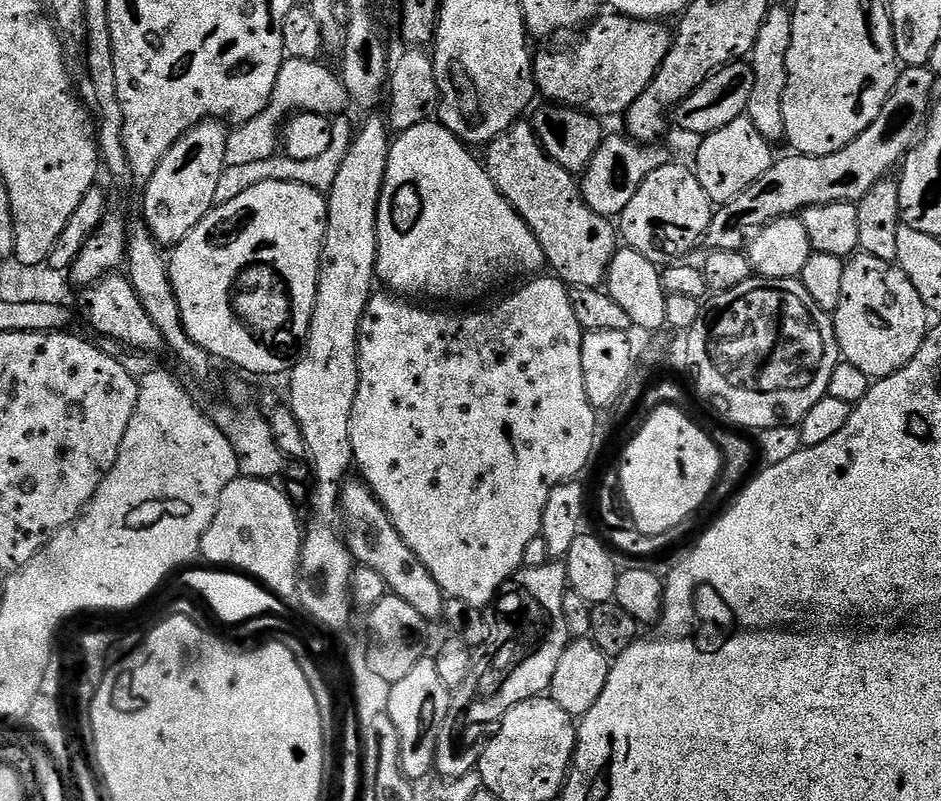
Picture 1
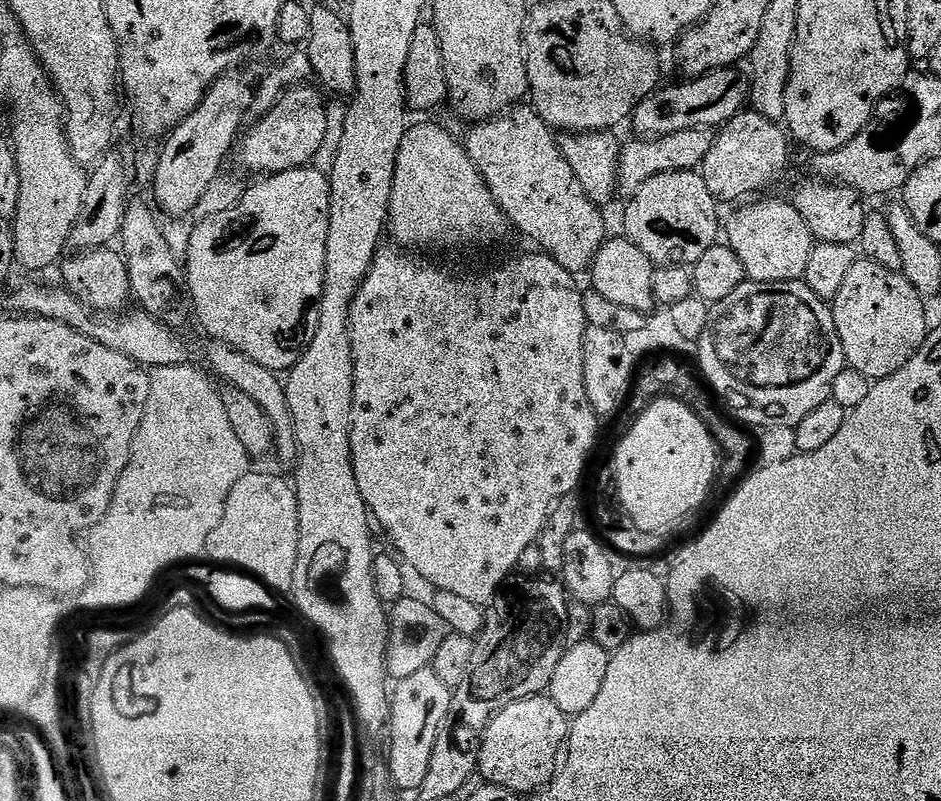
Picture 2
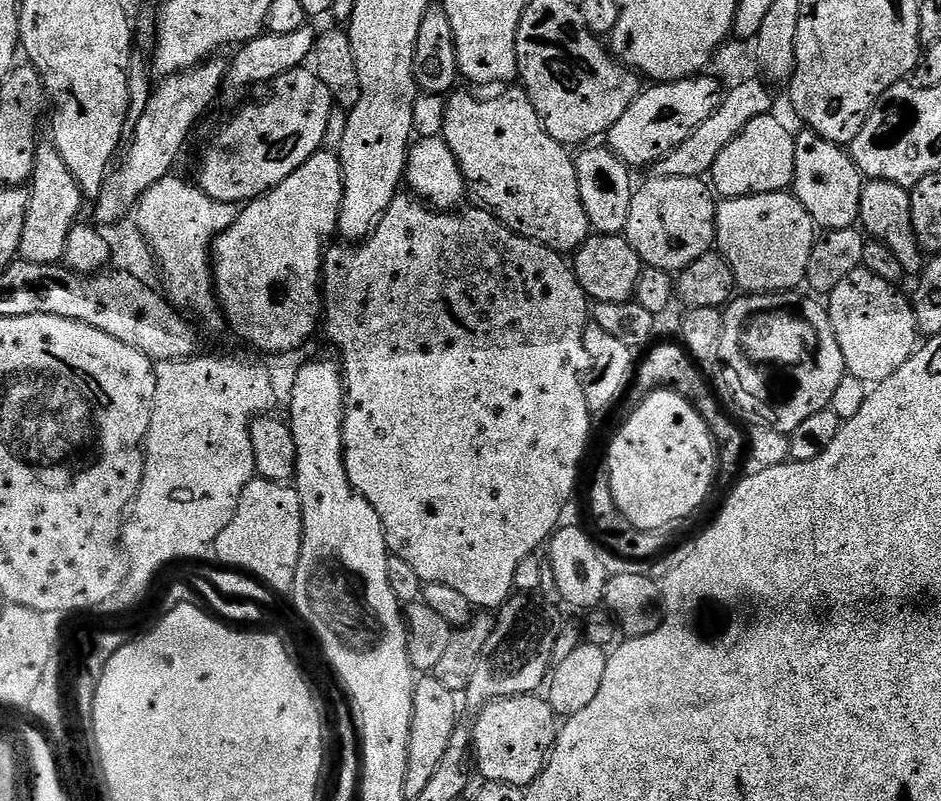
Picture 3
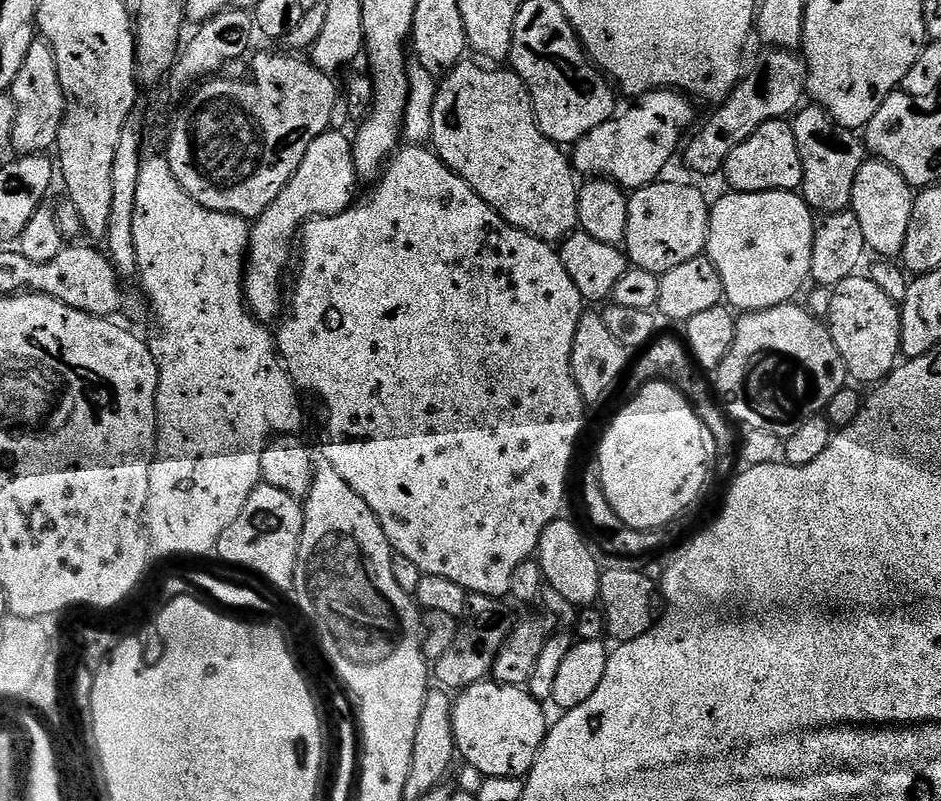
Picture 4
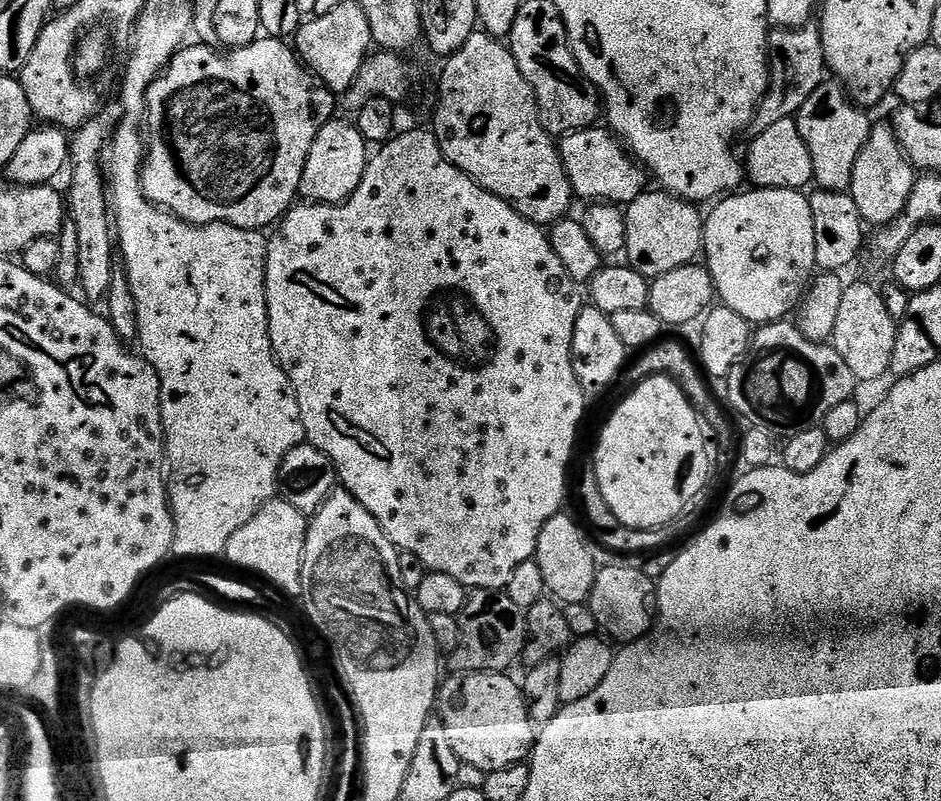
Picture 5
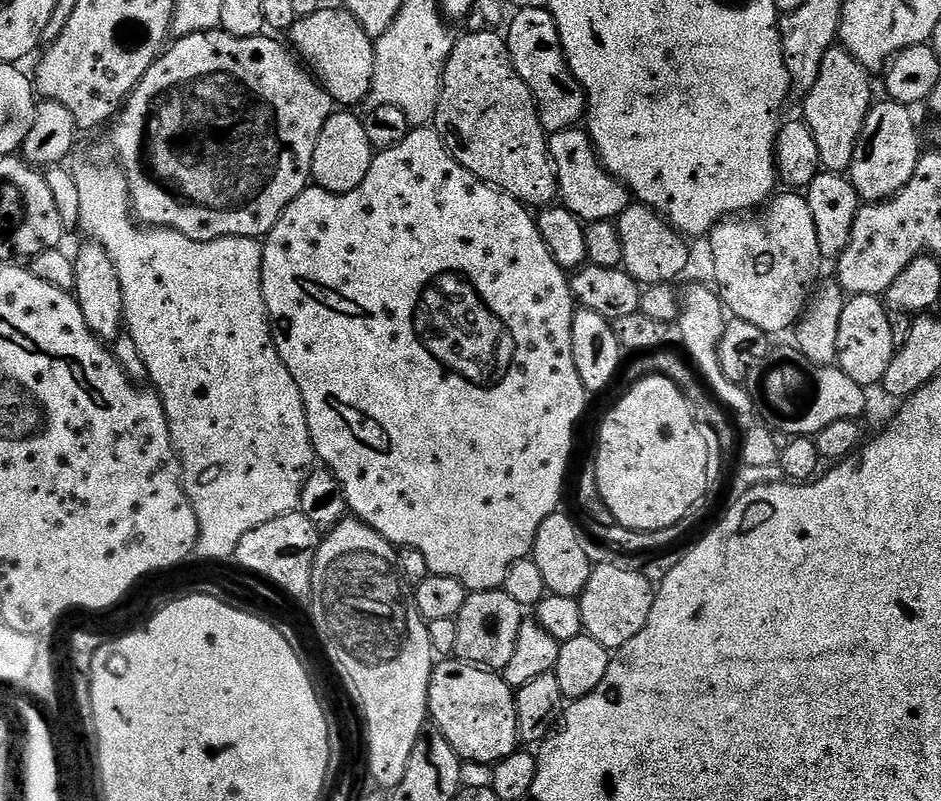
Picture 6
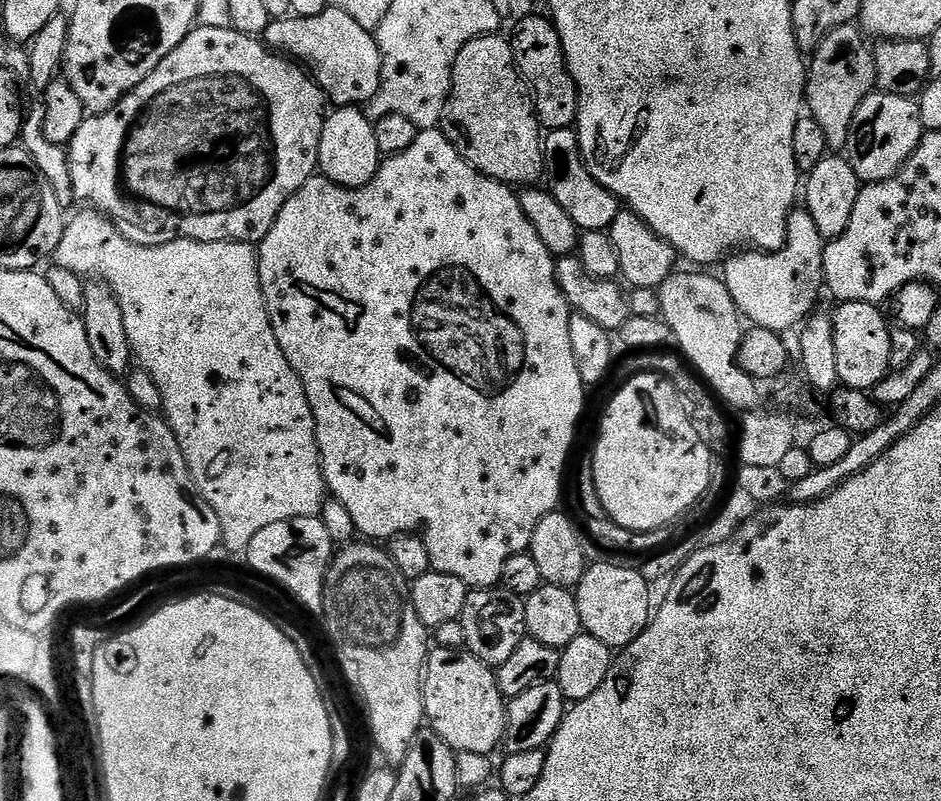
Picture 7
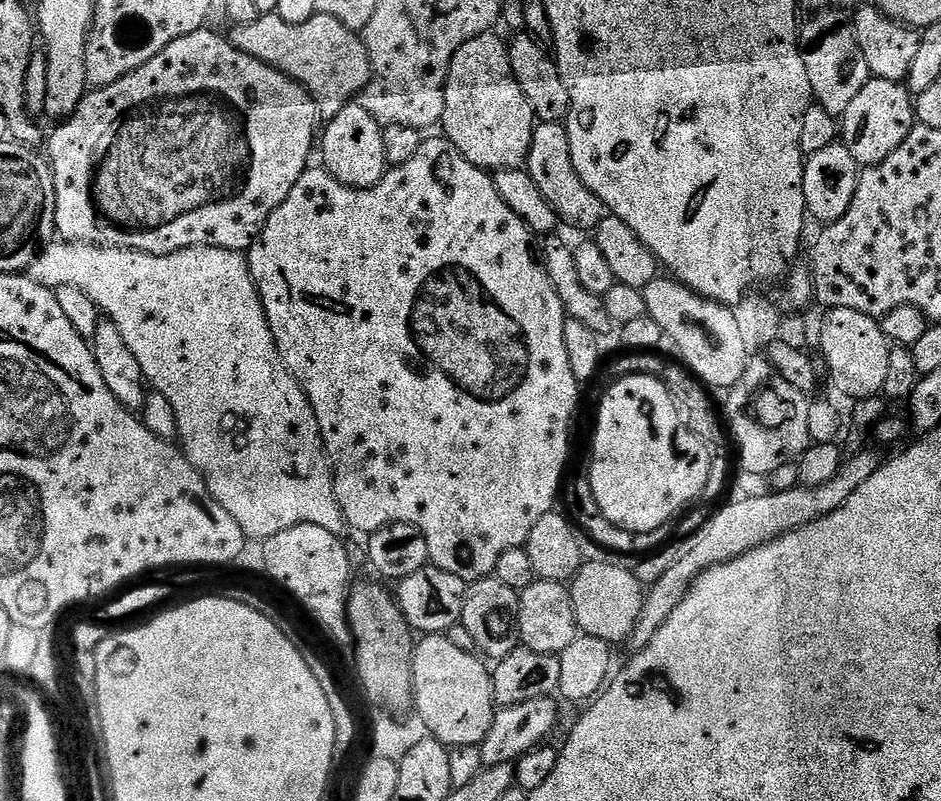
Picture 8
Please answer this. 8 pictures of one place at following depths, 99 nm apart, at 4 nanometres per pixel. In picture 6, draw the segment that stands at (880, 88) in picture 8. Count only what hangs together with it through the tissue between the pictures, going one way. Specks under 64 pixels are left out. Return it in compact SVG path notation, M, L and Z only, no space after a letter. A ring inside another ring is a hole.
M885 99L884 104L873 103L866 114L866 122L860 131L860 137L854 150L852 167L850 169L850 179L854 190L864 202L879 202L889 200L910 178L914 178L914 170L918 166L922 155L920 148L920 136L916 133L916 120L912 117L913 109L907 104L897 104L895 100Z

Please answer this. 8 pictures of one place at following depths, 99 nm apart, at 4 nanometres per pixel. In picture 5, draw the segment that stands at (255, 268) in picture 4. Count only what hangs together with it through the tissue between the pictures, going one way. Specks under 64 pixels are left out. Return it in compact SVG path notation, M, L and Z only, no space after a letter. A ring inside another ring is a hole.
M333 118L324 124L318 138L314 138L314 146L310 146L299 191L305 201L314 204L343 204L362 182L362 174L370 159L370 145L362 138L351 119L342 119L346 120Z

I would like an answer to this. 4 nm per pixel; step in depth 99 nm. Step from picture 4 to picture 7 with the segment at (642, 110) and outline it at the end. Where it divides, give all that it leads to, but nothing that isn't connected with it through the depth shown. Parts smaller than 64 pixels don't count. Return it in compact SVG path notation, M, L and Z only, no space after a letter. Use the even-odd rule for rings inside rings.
M563 128L548 132L542 140L544 146L544 176L547 191L574 218L581 233L603 232L611 229L614 218L622 210L622 205L614 193L606 190L592 178L590 170L584 165L584 156L580 153L580 138L572 128Z

